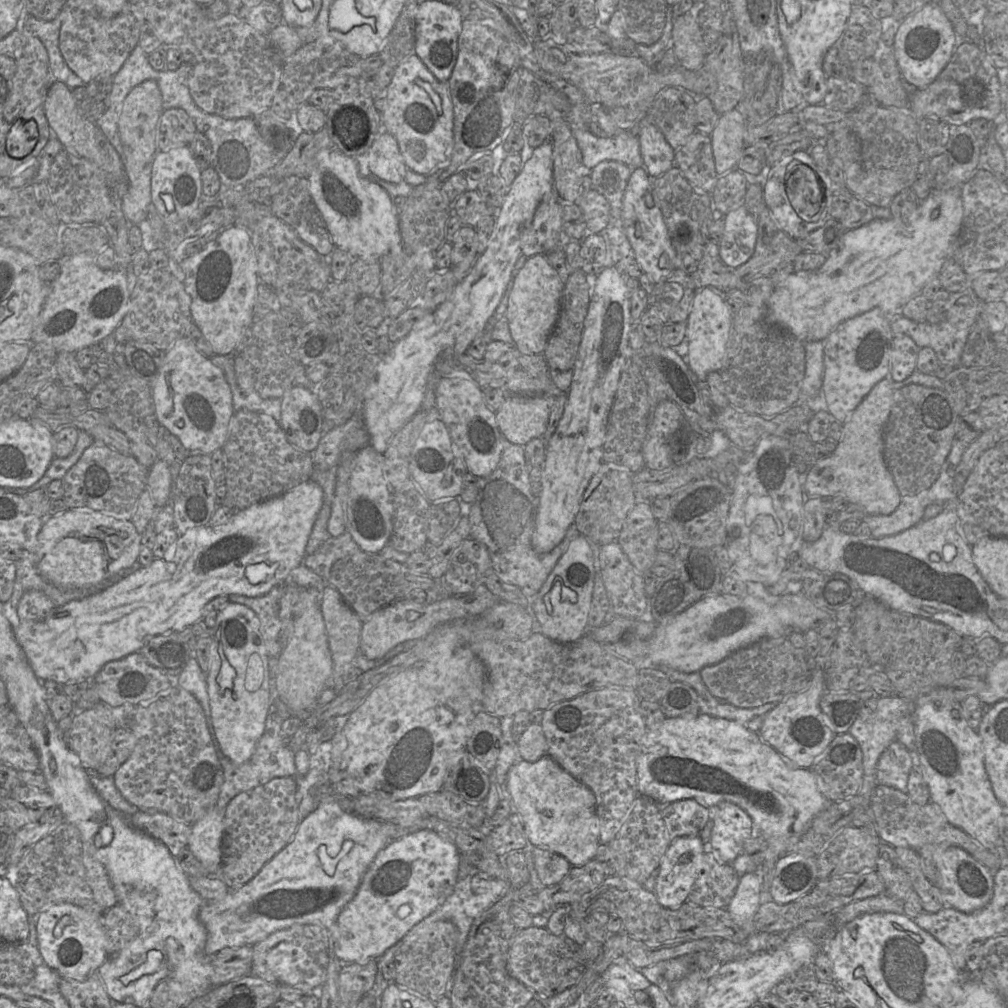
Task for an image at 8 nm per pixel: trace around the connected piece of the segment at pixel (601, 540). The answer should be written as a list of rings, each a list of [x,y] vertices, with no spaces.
[[[602,462],[591,478],[574,521],[579,533],[591,543],[601,546],[617,541],[628,514],[639,500],[632,476],[624,465]]]

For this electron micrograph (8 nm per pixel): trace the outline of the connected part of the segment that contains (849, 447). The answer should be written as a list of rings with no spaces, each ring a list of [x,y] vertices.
[[[886,377],[876,383],[843,423],[843,435],[835,451],[811,465],[803,485],[808,497],[831,498],[841,494],[862,506],[867,514],[888,515],[900,504],[901,494],[884,459],[884,427],[893,404],[894,390]]]

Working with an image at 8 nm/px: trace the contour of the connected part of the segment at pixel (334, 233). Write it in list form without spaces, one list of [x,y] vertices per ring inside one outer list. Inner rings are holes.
[[[337,149],[321,151],[307,179],[310,195],[335,247],[344,250],[352,259],[380,259],[393,246],[401,243],[393,199],[371,176],[361,175],[355,157]]]

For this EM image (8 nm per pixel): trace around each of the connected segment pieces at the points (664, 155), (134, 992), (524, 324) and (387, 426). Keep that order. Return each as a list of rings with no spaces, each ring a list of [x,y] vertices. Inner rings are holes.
[[[647,116],[639,123],[637,137],[645,170],[650,176],[661,176],[673,166],[676,166],[675,150]]]
[[[136,936],[116,955],[108,957],[97,973],[110,997],[121,1003],[147,1007],[156,985],[169,977],[169,964],[164,949],[155,942]]]
[[[545,255],[529,257],[516,276],[506,312],[514,346],[518,351],[528,355],[544,353],[559,318],[562,294],[563,284]]]
[[[550,140],[544,142],[542,145],[538,146],[537,148],[533,149],[532,156],[523,164],[520,173],[517,175],[515,180],[509,186],[508,193],[505,196],[504,202],[501,205],[500,209],[496,212],[496,220],[494,229],[489,240],[488,246],[485,252],[478,256],[472,269],[458,282],[455,286],[454,290],[452,291],[451,295],[447,298],[445,302],[443,302],[440,306],[436,309],[432,310],[430,315],[428,315],[424,320],[417,323],[410,333],[405,336],[404,338],[400,339],[396,343],[393,343],[391,349],[388,353],[382,356],[382,360],[380,361],[377,367],[377,373],[375,379],[370,383],[368,388],[365,391],[365,398],[361,402],[361,409],[360,414],[362,416],[365,428],[369,434],[369,445],[371,445],[379,454],[383,455],[391,439],[394,435],[418,412],[421,410],[421,405],[425,396],[427,384],[431,377],[431,374],[435,371],[435,365],[437,361],[440,359],[441,356],[459,356],[461,354],[466,353],[467,348],[472,343],[474,338],[483,332],[485,325],[489,318],[493,316],[497,310],[499,303],[505,293],[509,280],[511,278],[511,273],[514,269],[514,266],[518,260],[518,258],[522,255],[521,245],[520,245],[520,238],[522,234],[522,230],[528,226],[535,214],[535,211],[538,205],[544,200],[547,196],[553,194],[553,148],[552,143]]]

